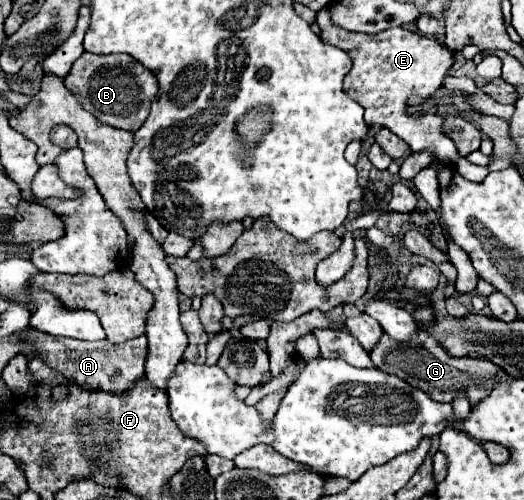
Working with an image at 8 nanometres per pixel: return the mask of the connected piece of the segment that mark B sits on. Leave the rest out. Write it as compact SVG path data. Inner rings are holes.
M84 52L72 64L72 70L64 78L64 84L84 106L84 110L92 112L100 122L128 132L136 132L144 124L150 112L150 104L158 92L154 74L128 54L98 56Z

